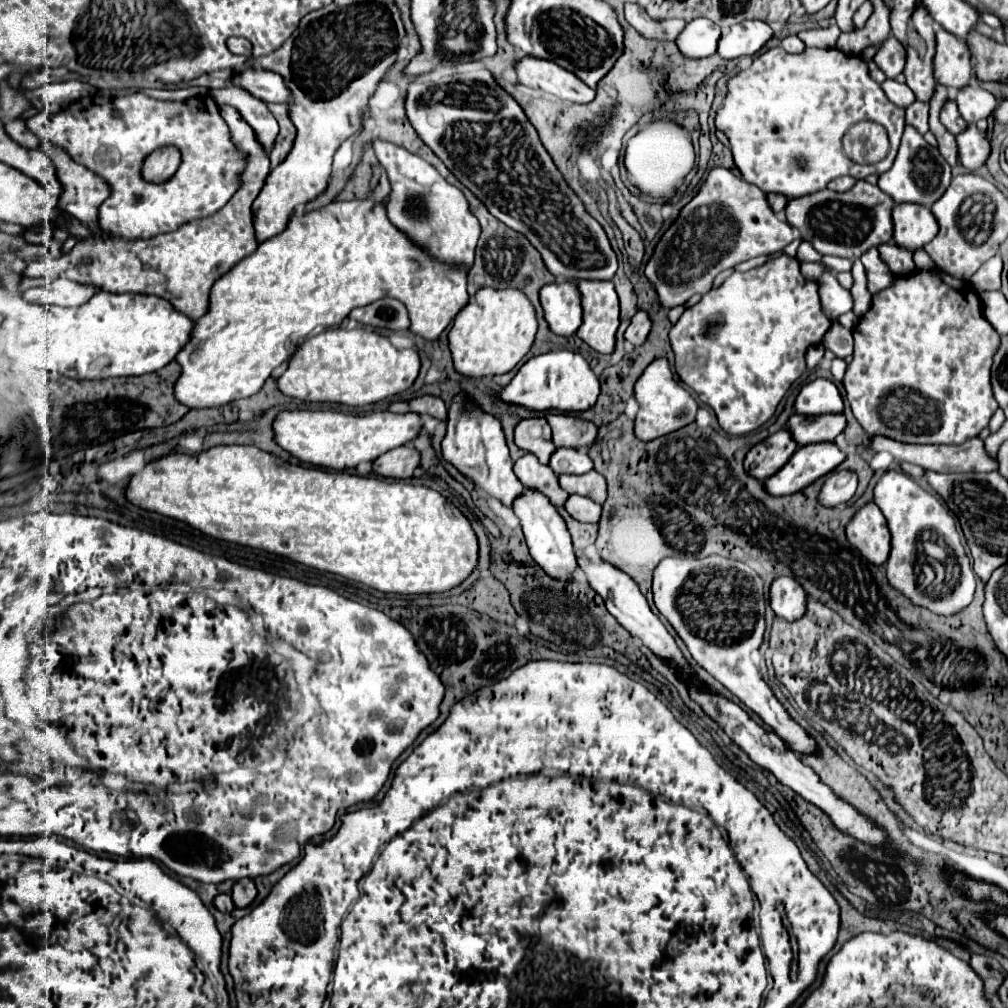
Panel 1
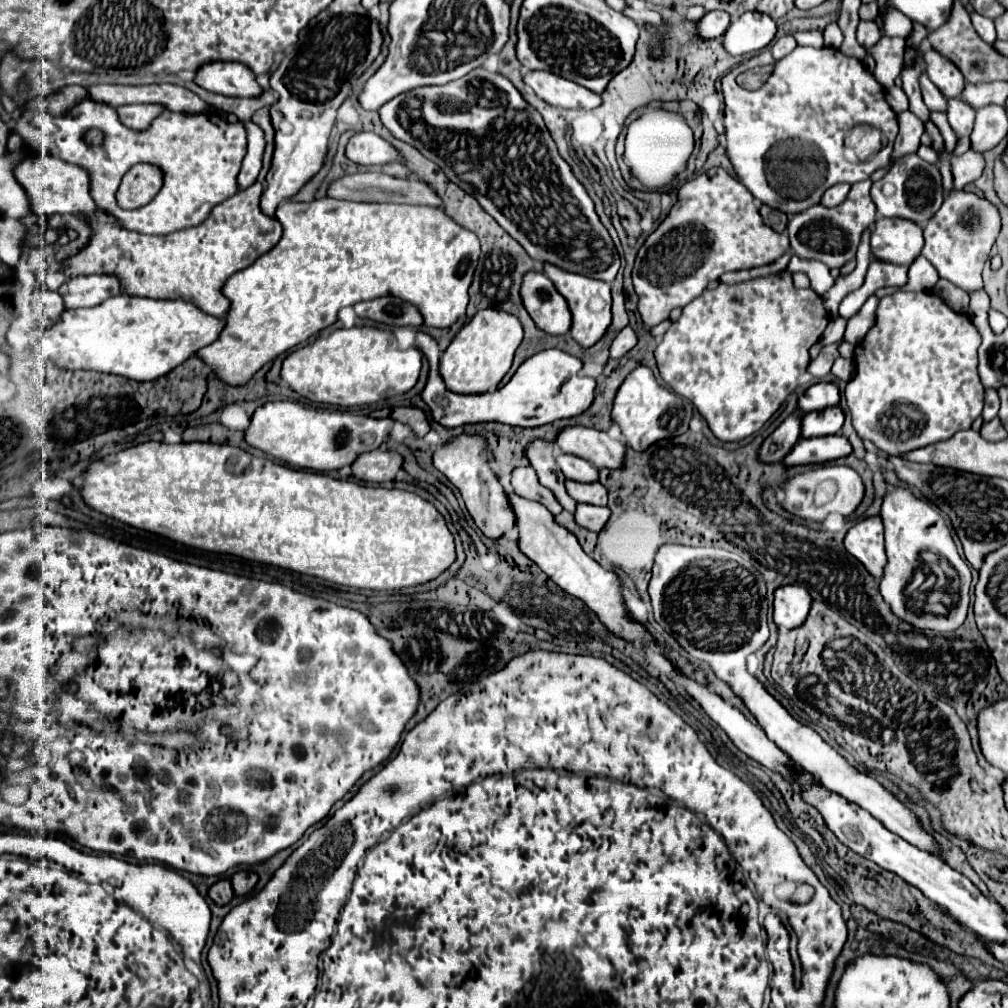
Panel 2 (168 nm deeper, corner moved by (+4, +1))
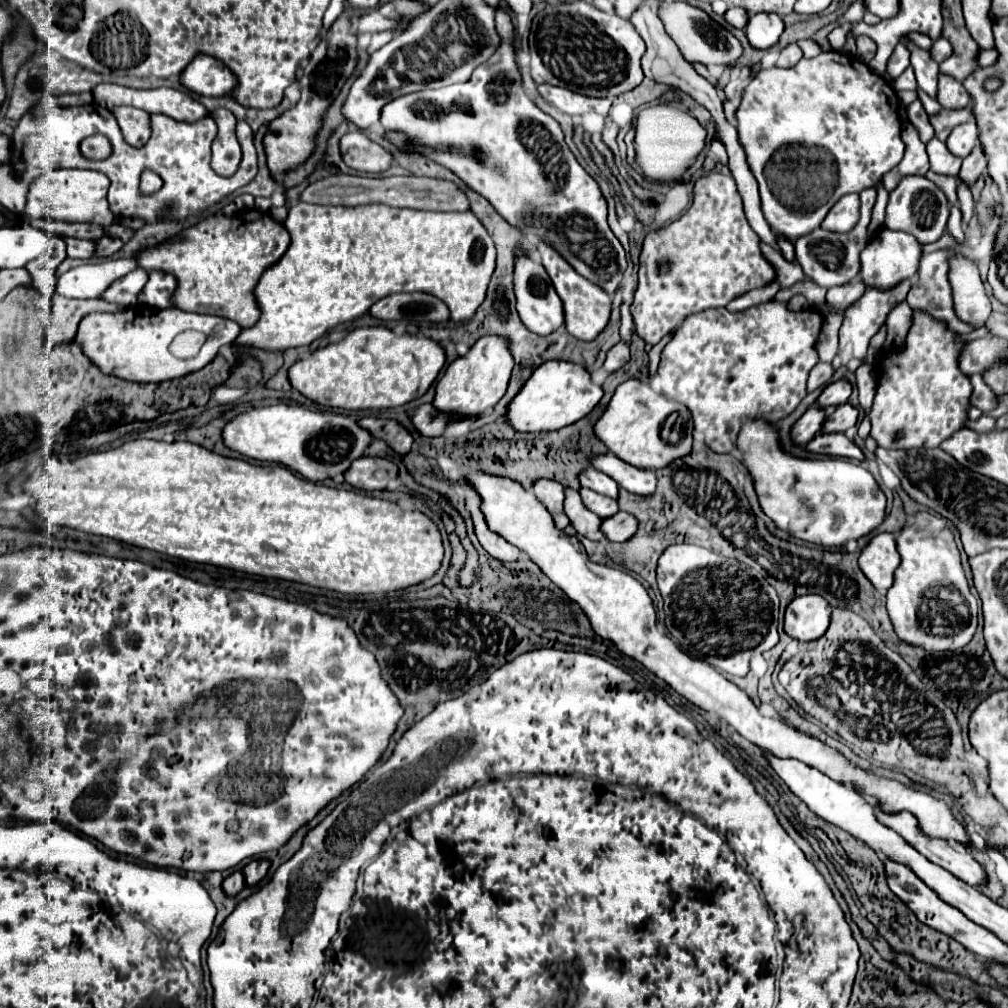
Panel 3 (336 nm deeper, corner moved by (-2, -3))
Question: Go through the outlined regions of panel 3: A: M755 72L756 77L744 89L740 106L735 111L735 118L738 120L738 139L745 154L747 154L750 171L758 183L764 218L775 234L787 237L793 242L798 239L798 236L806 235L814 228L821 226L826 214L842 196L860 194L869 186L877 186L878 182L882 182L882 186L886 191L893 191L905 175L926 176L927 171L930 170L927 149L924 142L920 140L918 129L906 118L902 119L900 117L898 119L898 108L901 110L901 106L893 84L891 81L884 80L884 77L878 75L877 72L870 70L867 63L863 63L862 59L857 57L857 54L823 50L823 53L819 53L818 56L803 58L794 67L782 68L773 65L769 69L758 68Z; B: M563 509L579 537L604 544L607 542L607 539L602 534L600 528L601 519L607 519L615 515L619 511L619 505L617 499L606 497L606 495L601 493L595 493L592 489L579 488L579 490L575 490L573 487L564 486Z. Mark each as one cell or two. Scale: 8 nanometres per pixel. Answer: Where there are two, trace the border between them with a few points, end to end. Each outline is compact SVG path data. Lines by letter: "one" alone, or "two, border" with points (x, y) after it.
A: two, border (902, 119), (900, 137), (903, 142), (904, 152), (897, 164), (881, 178), (881, 181)
B: two, border (579, 490), (578, 493), (581, 501), (601, 518)

